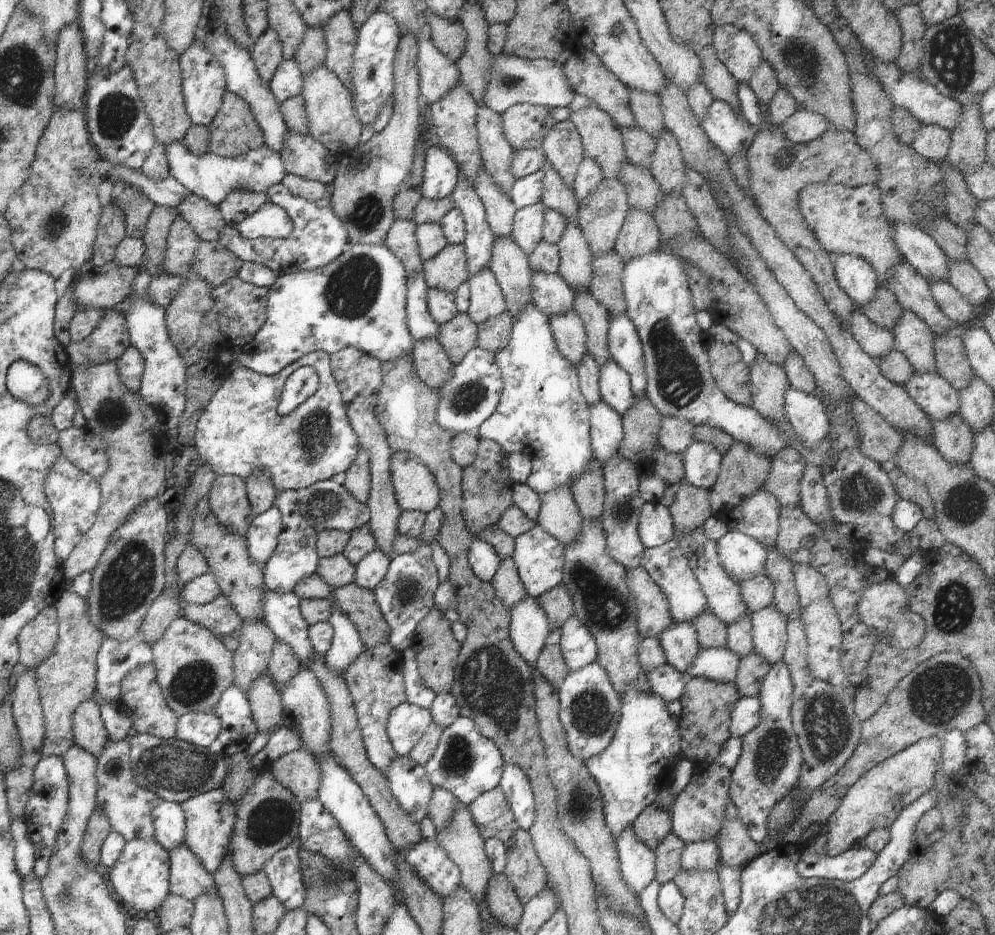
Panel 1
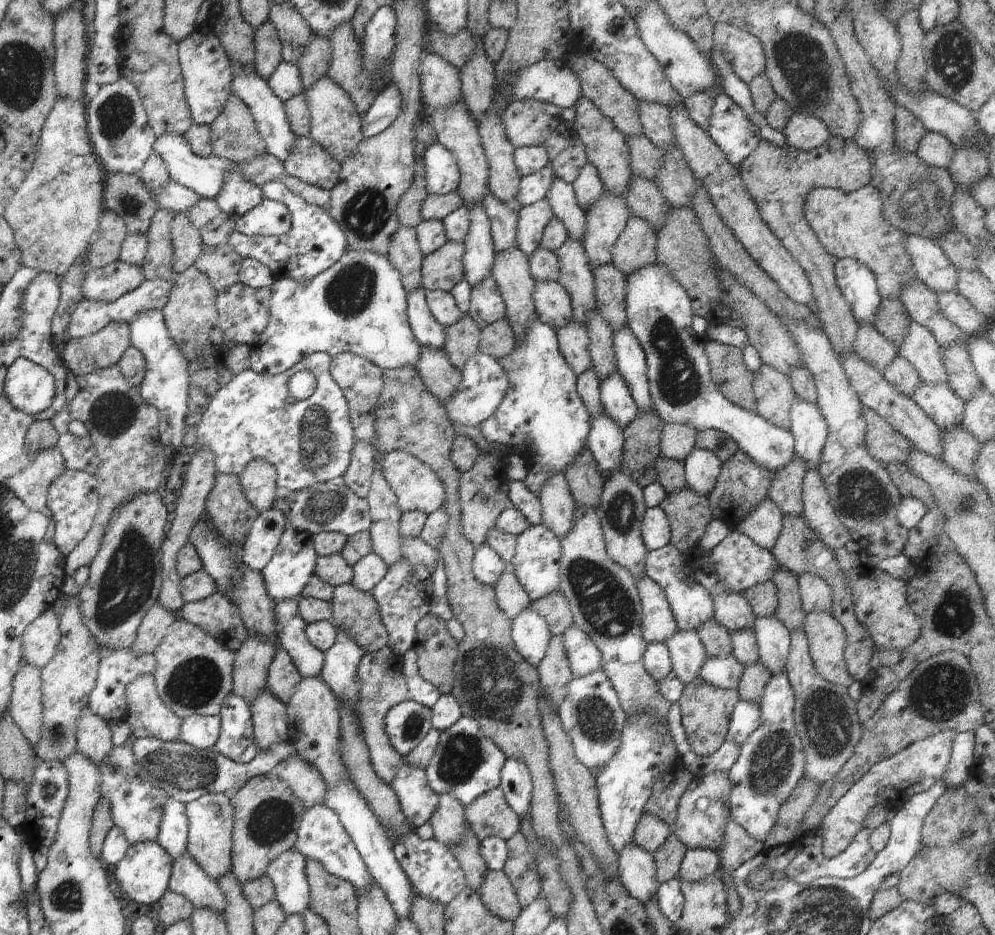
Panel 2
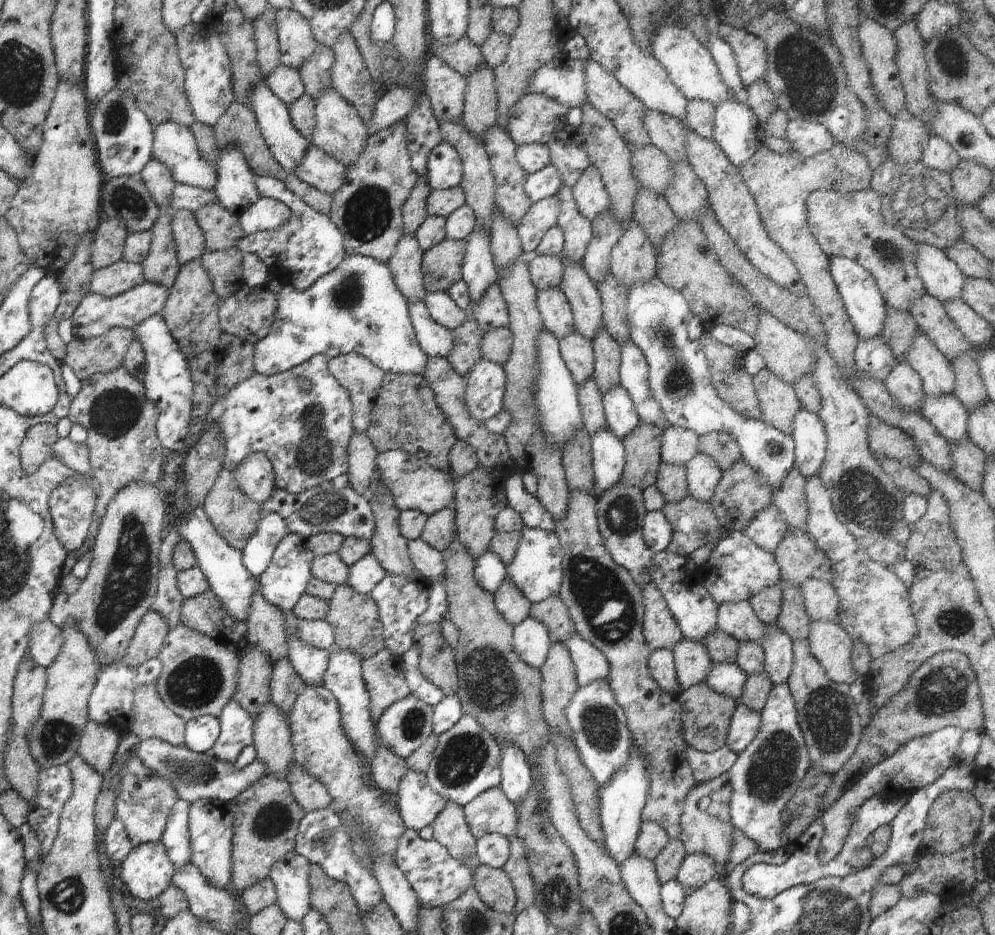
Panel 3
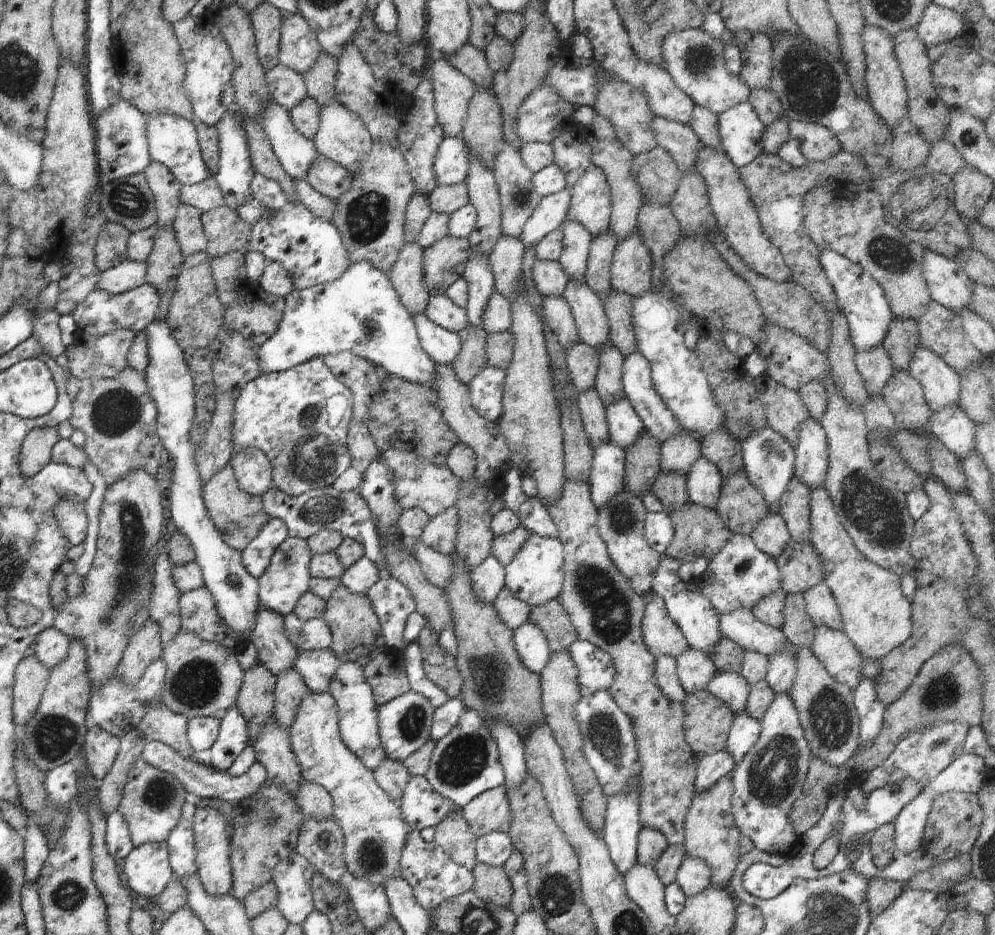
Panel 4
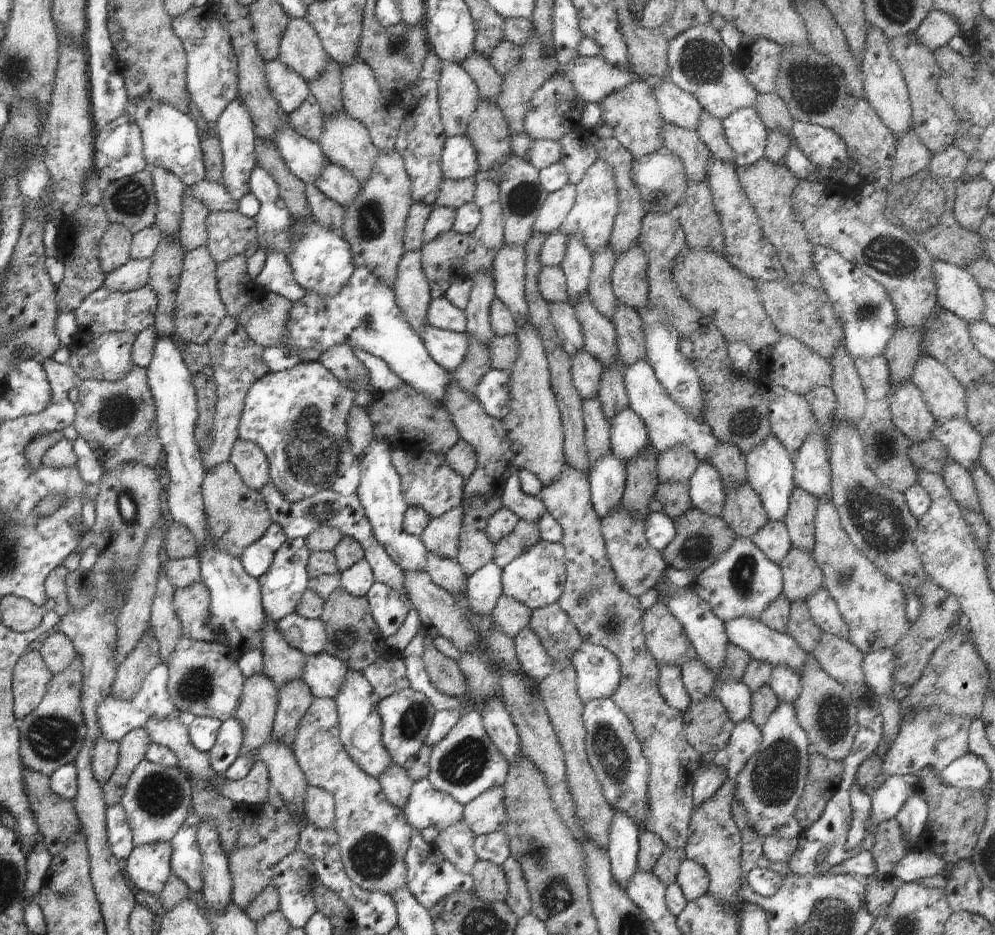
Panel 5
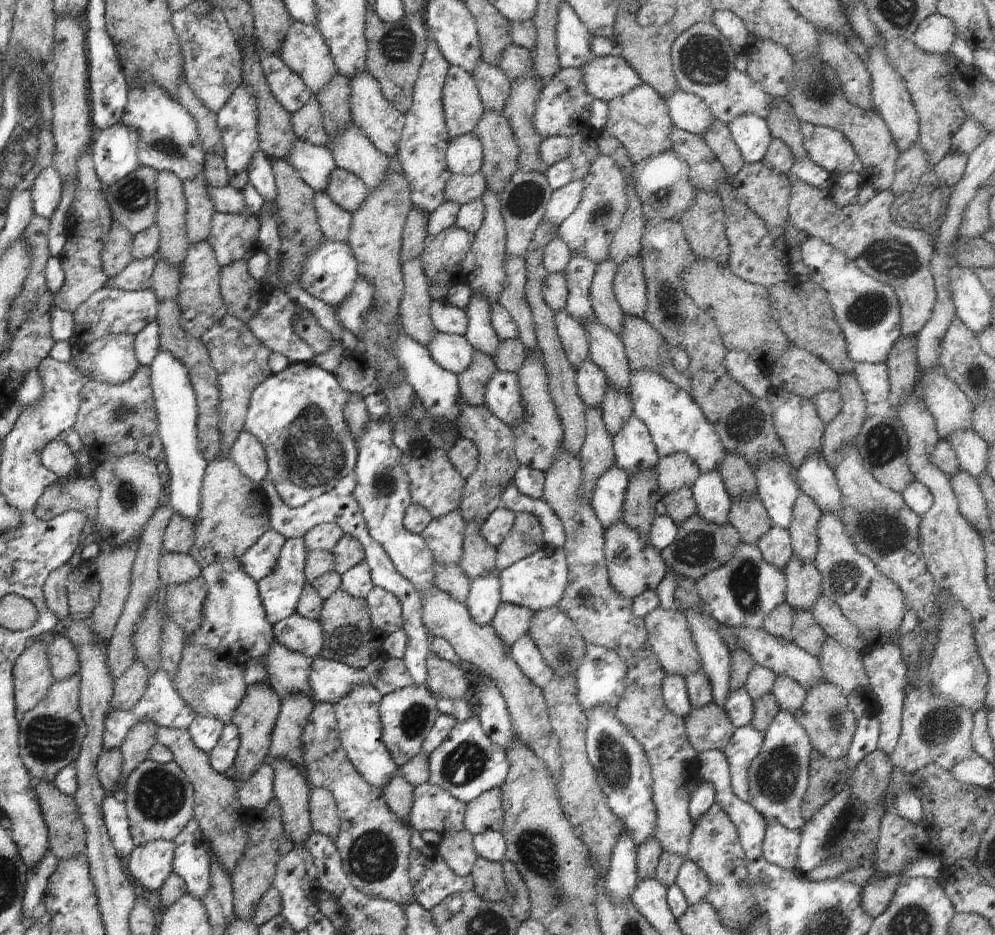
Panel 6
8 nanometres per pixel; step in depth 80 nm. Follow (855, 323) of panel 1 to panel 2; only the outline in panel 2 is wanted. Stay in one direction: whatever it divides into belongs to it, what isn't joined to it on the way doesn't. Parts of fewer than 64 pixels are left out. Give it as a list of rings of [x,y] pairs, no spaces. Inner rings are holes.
[[[858,324],[859,329],[854,339],[852,352],[859,355],[863,361],[874,365],[882,373],[899,355],[899,350],[871,324]]]

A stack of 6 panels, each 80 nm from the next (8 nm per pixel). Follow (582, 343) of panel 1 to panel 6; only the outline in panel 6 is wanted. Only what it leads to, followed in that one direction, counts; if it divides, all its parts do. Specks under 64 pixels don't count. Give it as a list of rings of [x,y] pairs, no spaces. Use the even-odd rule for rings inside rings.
[[[590,358],[575,369],[578,394],[588,408],[600,409],[609,386],[605,372]]]

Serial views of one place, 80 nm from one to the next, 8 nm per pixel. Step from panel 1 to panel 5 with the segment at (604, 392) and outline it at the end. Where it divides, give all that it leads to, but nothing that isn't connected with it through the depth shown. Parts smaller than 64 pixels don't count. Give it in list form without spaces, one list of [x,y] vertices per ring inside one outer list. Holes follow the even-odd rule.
[[[630,408],[618,412],[611,424],[611,452],[625,462],[642,456],[650,444],[642,421]]]

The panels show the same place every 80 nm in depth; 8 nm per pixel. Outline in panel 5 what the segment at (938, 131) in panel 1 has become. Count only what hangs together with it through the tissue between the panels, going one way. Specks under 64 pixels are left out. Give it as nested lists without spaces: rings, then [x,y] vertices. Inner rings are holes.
[[[954,145],[944,148],[942,152],[931,156],[926,168],[934,177],[942,180],[958,181],[964,174],[969,158]]]

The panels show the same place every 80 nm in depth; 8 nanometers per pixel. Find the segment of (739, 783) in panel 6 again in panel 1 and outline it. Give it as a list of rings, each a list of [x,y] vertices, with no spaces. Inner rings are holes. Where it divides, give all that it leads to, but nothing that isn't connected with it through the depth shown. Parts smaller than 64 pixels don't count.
[[[740,697],[731,712],[730,732],[734,738],[744,738],[760,722],[761,700],[758,697]]]

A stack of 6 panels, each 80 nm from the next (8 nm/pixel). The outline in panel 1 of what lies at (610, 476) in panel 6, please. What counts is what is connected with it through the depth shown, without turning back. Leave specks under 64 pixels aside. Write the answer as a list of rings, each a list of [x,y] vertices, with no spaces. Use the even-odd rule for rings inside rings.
[[[602,400],[589,407],[589,411],[593,458],[604,464],[619,452],[624,434],[623,420]]]

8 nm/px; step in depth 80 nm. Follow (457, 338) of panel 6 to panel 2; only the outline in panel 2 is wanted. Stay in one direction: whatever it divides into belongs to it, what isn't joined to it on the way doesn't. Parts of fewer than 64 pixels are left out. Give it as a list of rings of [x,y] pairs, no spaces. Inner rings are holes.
[[[423,288],[407,294],[407,315],[413,335],[421,347],[444,350],[447,332],[432,316]]]

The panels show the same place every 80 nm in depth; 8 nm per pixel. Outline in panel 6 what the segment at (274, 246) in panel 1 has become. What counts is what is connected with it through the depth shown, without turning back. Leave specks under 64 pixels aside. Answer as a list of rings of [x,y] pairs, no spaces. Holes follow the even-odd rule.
[[[256,151],[251,158],[248,169],[249,183],[262,195],[265,203],[275,205],[277,186],[273,168],[264,151]],[[324,238],[323,242],[319,243],[303,262],[299,283],[308,294],[315,296],[328,306],[337,307],[352,294],[358,277],[357,260],[350,245]]]

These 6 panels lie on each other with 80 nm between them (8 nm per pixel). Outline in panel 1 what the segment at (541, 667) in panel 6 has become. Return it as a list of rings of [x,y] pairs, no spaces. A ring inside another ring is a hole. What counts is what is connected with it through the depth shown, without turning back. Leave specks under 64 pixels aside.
[[[527,596],[510,610],[509,637],[518,654],[535,667],[551,628],[537,599]]]

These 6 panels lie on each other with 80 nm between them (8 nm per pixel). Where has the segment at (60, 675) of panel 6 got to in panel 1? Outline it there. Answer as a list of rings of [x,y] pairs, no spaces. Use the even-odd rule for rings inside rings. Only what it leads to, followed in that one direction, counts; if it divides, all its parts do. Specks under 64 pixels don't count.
[[[55,605],[42,609],[18,635],[19,662],[22,669],[35,669],[54,650],[59,622]]]

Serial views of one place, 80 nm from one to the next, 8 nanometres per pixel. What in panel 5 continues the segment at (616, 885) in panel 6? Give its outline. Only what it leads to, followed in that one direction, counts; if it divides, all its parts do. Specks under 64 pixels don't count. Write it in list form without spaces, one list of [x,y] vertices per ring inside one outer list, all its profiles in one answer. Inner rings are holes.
[[[614,810],[608,830],[608,857],[611,861],[612,876],[618,886],[626,889],[632,874],[637,870],[639,852],[639,833],[642,827],[630,814]]]

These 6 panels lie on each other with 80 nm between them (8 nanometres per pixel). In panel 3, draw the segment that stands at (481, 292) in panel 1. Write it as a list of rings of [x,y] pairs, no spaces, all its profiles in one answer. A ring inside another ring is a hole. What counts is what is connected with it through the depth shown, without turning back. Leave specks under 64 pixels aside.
[[[497,282],[486,289],[484,296],[472,308],[471,318],[484,333],[500,327],[508,328],[510,324],[508,305]]]

